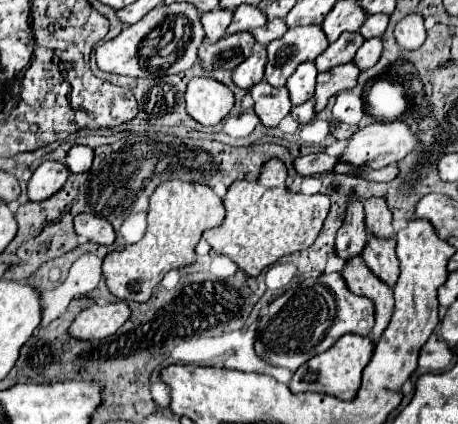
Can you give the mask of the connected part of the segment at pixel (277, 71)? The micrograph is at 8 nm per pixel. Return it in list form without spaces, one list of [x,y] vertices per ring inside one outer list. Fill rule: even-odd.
[[[320,25],[288,29],[284,39],[276,39],[276,43],[266,47],[268,63],[264,69],[264,81],[272,87],[284,87],[300,63],[314,61],[326,47],[328,41],[324,39]]]

